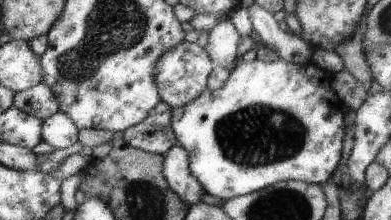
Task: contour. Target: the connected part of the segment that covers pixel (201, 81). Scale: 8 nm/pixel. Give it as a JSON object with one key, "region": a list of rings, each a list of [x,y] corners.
{"region":[[[180,42],[177,46],[169,48],[155,64],[155,84],[161,95],[161,100],[170,108],[179,108],[190,100],[197,98],[208,84],[208,76],[213,70],[214,62],[209,54],[197,42]]]}

